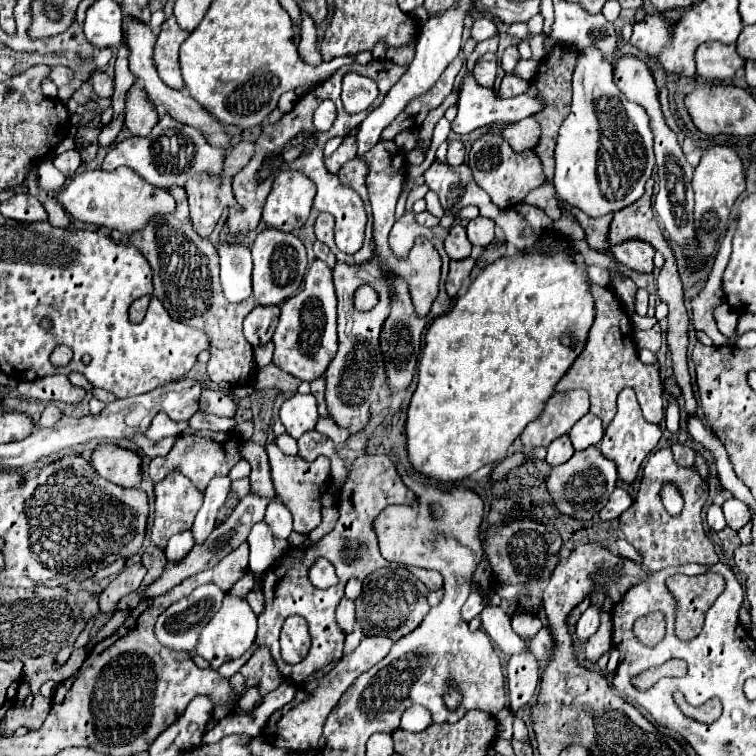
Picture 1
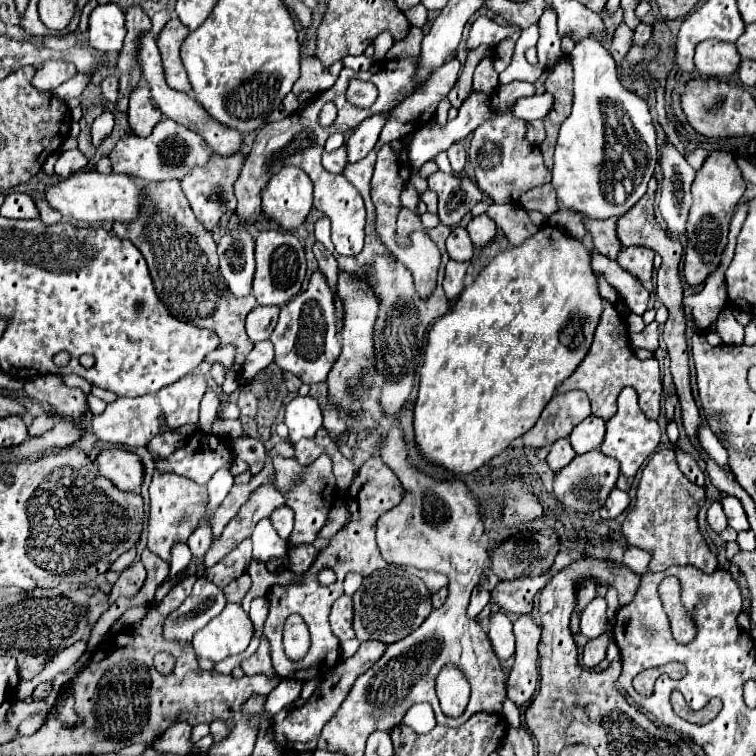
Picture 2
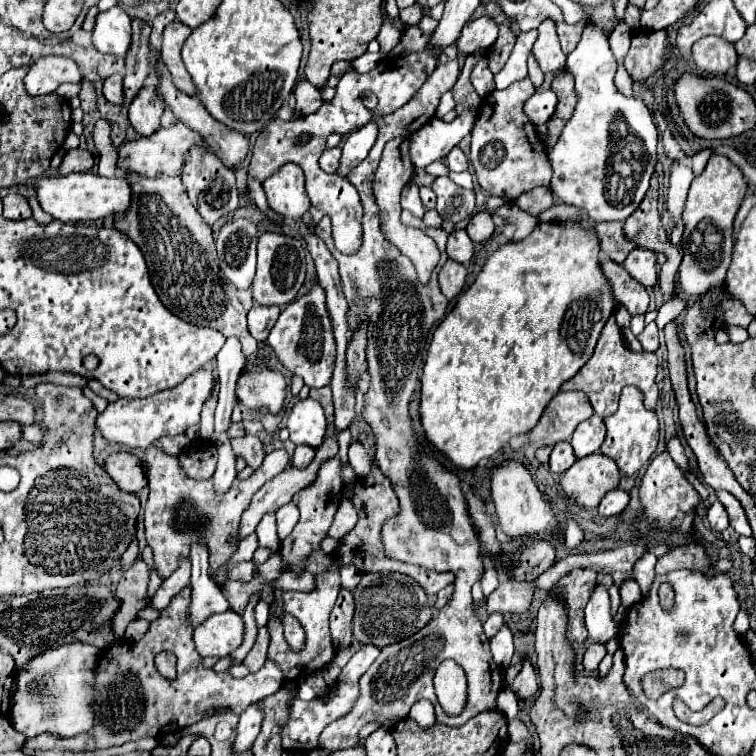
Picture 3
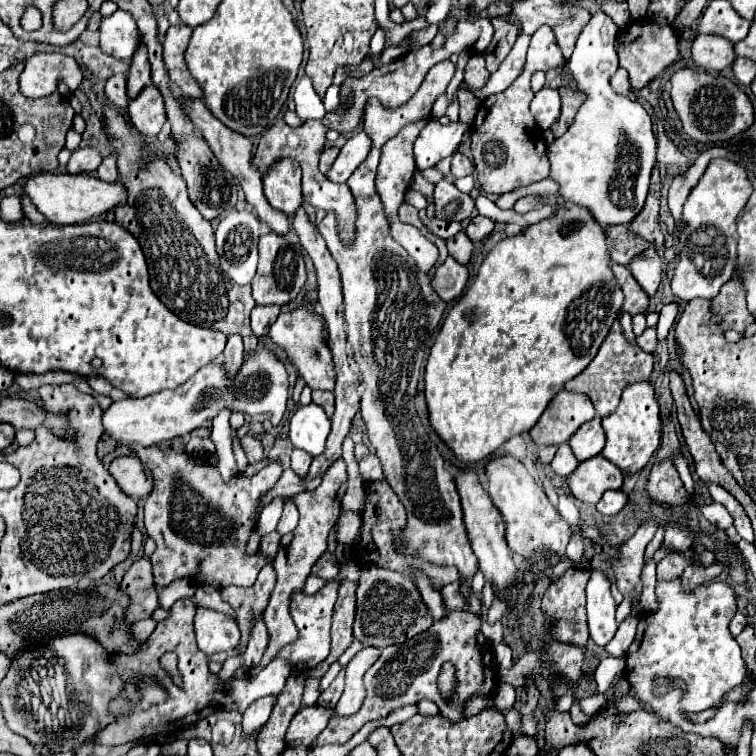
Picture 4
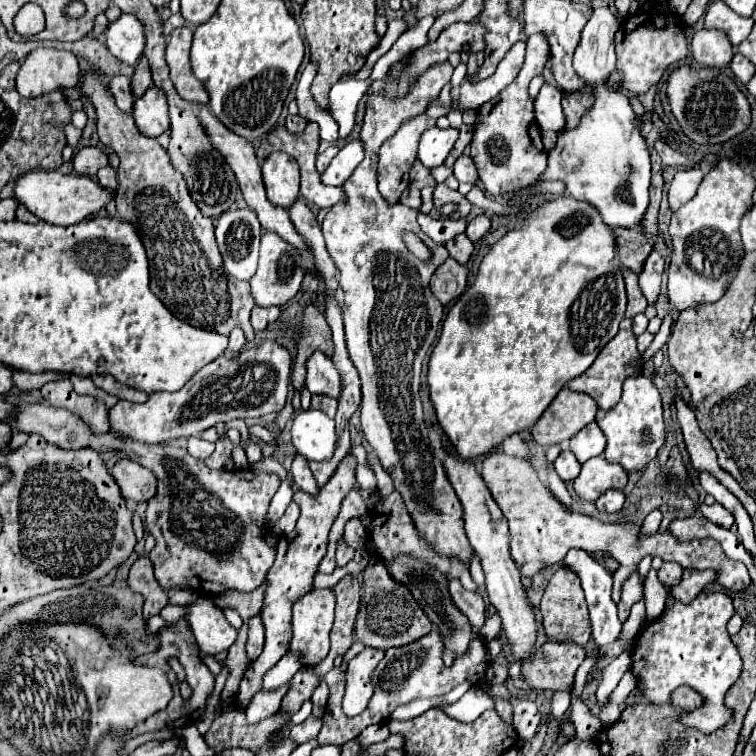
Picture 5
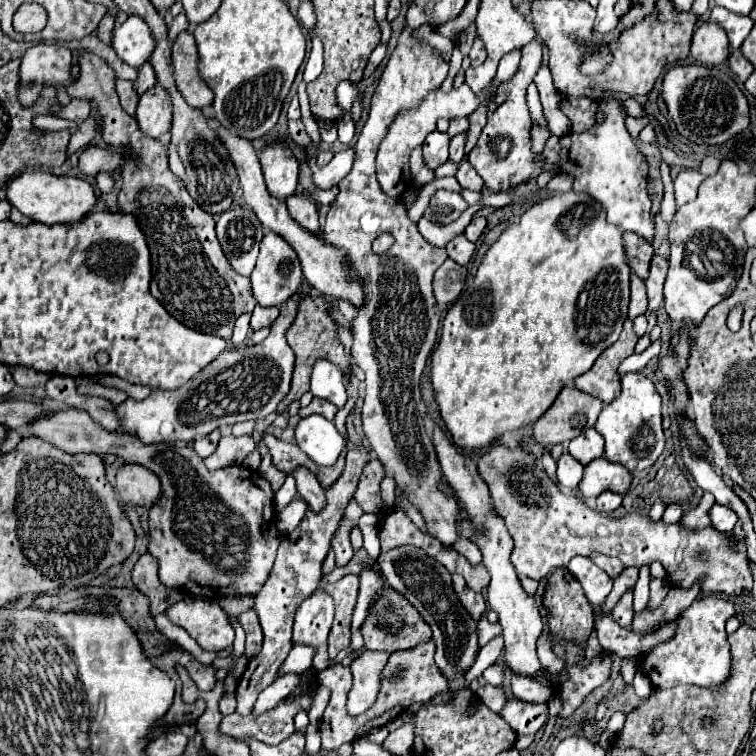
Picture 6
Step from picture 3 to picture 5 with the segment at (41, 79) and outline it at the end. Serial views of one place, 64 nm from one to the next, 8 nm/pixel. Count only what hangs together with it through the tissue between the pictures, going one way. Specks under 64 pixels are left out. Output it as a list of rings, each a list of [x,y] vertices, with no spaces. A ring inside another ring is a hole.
[[[56,48],[32,50],[16,78],[16,90],[22,96],[42,96],[54,90],[76,88],[80,82],[80,66],[72,52]]]

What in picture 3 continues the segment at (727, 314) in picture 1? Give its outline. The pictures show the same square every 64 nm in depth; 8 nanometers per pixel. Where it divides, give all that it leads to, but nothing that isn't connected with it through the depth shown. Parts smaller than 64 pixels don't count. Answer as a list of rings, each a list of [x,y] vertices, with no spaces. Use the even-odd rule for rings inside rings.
[[[726,324],[724,330],[730,336],[730,342],[734,342],[734,344],[742,344],[748,338],[746,328],[742,328],[742,326],[730,326],[730,324]]]

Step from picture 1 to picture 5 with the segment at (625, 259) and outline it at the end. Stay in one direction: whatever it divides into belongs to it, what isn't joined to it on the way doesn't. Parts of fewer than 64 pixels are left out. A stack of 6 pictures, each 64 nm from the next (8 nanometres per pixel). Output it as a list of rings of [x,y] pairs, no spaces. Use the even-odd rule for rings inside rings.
[[[652,250],[650,256],[646,258],[642,270],[638,272],[638,280],[640,280],[640,288],[644,292],[644,296],[652,302],[656,302],[658,294],[660,294],[660,284],[662,284],[662,272],[664,272],[664,258]]]

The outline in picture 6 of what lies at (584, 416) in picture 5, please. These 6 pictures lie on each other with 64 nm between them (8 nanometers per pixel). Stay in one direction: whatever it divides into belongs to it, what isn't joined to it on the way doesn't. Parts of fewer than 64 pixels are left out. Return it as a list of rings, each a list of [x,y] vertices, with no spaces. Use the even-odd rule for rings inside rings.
[[[568,384],[556,398],[556,404],[552,404],[552,408],[534,424],[534,440],[542,446],[566,444],[582,432],[582,428],[574,426],[574,418],[582,414],[586,416],[586,426],[592,426],[602,408],[604,404],[598,398]]]

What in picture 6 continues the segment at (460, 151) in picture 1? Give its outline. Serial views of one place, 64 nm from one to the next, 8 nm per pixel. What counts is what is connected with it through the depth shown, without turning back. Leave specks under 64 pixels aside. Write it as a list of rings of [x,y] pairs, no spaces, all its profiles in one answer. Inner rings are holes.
[[[464,158],[458,166],[458,172],[456,172],[456,180],[460,182],[462,188],[468,188],[468,190],[480,190],[482,188],[482,180],[478,176],[478,172],[472,168],[472,164]]]

